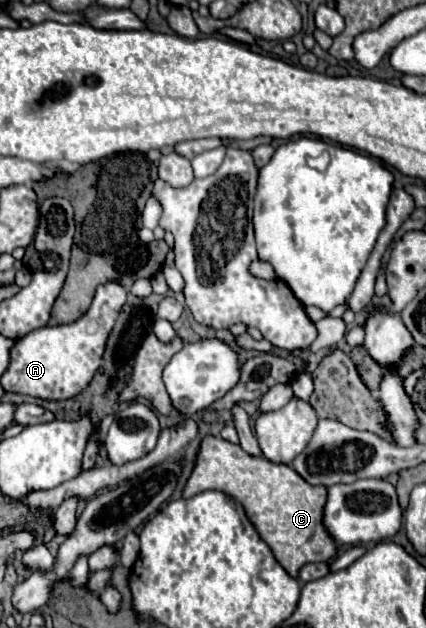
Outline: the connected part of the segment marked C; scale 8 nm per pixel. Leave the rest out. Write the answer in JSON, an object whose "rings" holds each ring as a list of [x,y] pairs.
{"rings":[[[207,436],[201,444],[195,470],[187,480],[183,496],[195,496],[205,490],[221,490],[243,504],[259,536],[269,544],[277,562],[293,576],[309,562],[329,562],[339,546],[323,524],[327,488],[305,482],[289,464],[273,464],[267,458],[249,456],[241,446],[217,436]]]}

